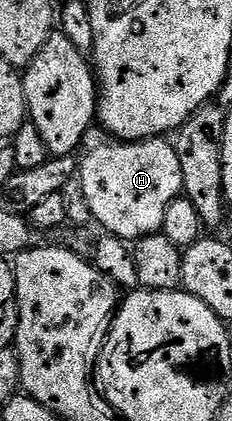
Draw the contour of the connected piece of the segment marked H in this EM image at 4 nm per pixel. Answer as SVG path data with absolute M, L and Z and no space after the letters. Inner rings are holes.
M163 138L120 141L112 146L116 147L96 147L78 163L78 182L93 220L97 224L100 222L109 236L123 241L155 235L163 228L166 209L175 199L181 198L184 190L182 165L178 161L176 148Z

